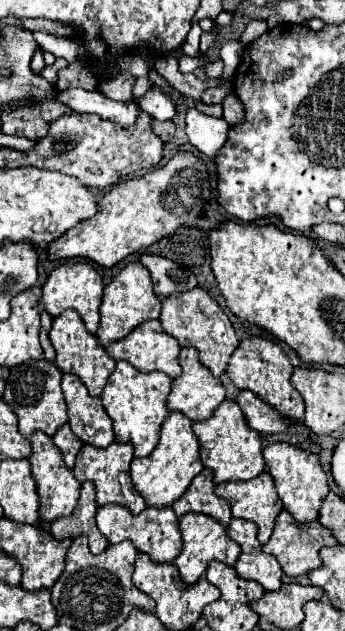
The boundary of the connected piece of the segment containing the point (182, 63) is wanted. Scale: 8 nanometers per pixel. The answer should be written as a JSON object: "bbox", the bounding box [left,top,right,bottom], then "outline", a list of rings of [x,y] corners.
{"bbox":[179,56,205,74],"outline":[[[183,56],[181,60],[179,60],[179,70],[182,73],[187,74],[187,72],[193,72],[195,68],[201,68],[201,66],[205,66],[205,56],[201,56],[201,58],[191,58],[191,56]]]}

